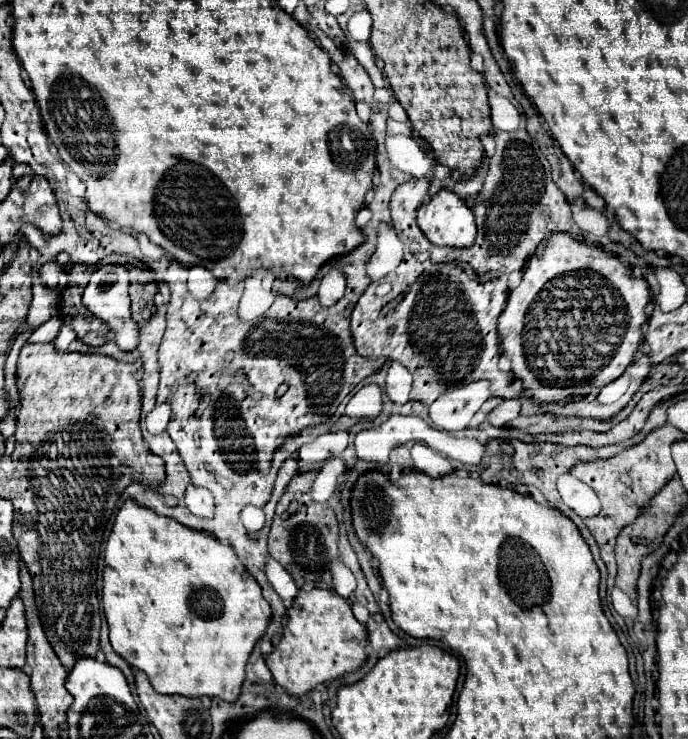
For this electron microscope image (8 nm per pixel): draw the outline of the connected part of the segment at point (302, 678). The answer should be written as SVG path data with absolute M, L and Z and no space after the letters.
M301 589L295 597L283 637L265 659L275 683L289 695L301 697L319 683L335 681L345 673L357 671L367 659L367 629L361 625L349 601L329 589Z

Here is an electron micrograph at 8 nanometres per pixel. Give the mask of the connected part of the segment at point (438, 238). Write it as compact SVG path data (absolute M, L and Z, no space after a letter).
M439 191L417 213L417 225L437 247L471 247L475 243L475 217L453 191Z

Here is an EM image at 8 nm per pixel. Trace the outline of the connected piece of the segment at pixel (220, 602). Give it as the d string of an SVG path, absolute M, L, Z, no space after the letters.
M129 499L115 517L115 525L113 525L111 537L107 541L107 549L105 549L105 563L107 565L103 571L103 609L105 609L107 623L109 623L109 639L111 639L115 653L119 653L119 657L123 657L131 667L147 673L151 685L163 695L211 697L211 699L219 697L227 703L235 703L241 695L241 685L245 681L245 665L249 661L249 655L251 655L255 643L265 635L267 625L271 621L271 607L263 599L261 587L255 581L255 577L251 573L245 573L245 567L239 561L237 553L229 545L223 545L215 537L209 537L209 533L189 529L189 527L177 523L175 519L161 517L161 515L153 513L151 509L141 507Z

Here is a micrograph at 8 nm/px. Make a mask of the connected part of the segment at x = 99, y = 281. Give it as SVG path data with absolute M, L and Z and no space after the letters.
M101 265L97 271L93 271L89 285L85 287L83 293L83 303L85 307L99 319L111 325L113 329L113 341L123 349L123 351L133 351L139 345L139 325L131 319L131 299L129 299L129 271L123 265Z

